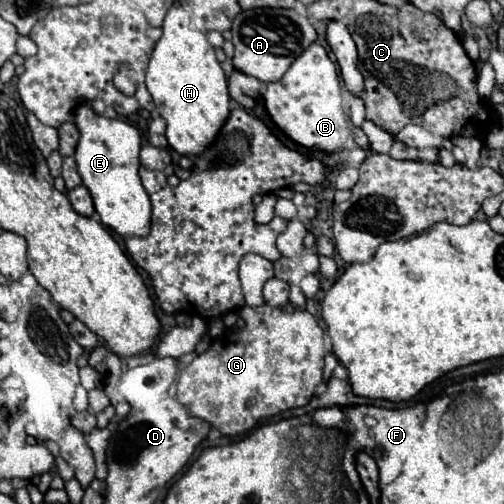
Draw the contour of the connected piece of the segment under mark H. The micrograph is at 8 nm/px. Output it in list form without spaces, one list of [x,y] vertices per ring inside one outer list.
[[[172,6],[166,12],[162,24],[162,38],[156,42],[148,70],[146,70],[146,88],[156,102],[162,118],[166,120],[166,138],[170,146],[180,154],[200,154],[216,136],[220,126],[230,114],[230,96],[228,93],[227,77],[222,70],[222,64],[216,58],[214,48],[208,44],[206,36],[198,30],[190,28],[190,16],[181,6]]]

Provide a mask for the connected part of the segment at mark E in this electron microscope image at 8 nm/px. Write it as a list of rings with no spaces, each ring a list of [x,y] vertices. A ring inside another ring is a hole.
[[[88,102],[78,104],[72,120],[78,124],[78,144],[76,144],[76,166],[82,176],[82,184],[90,190],[94,198],[100,222],[120,236],[146,236],[150,230],[150,198],[140,182],[140,131],[124,120],[108,120],[100,116]]]

